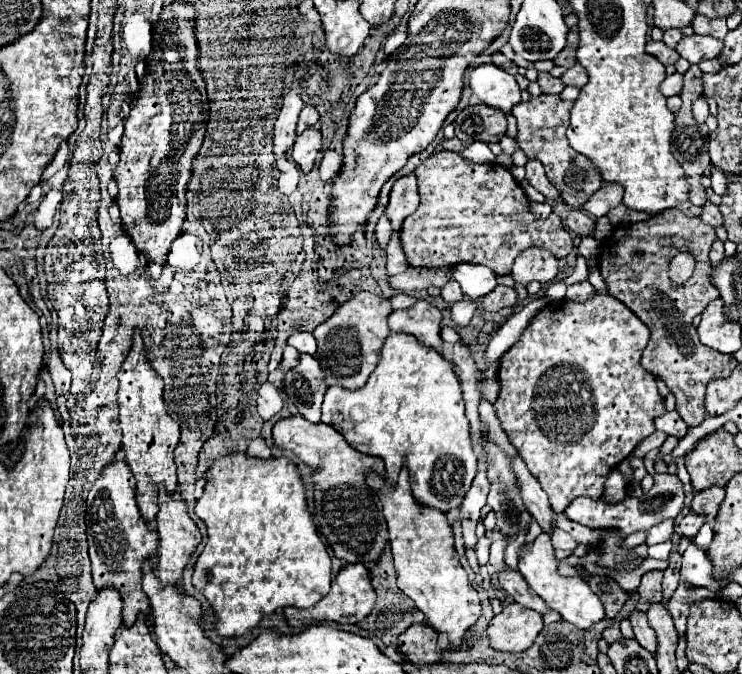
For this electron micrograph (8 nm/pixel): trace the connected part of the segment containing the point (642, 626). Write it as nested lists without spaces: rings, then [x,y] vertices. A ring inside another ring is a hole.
[[[635,610],[635,612],[631,612],[631,618],[629,618],[629,620],[631,620],[631,624],[633,624],[637,642],[639,642],[645,650],[649,650],[651,654],[655,654],[655,652],[657,652],[657,634],[655,634],[655,630],[649,626],[645,612]]]

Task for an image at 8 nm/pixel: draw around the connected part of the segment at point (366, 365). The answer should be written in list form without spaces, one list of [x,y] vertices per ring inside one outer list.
[[[357,292],[347,300],[339,310],[315,328],[315,340],[319,344],[317,360],[323,366],[327,386],[343,386],[349,390],[361,388],[367,384],[367,378],[381,360],[383,342],[389,336],[387,318],[393,312],[387,298],[373,292]]]

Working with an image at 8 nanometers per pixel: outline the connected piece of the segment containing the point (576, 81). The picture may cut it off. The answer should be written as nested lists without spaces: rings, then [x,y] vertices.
[[[575,64],[573,68],[569,68],[565,74],[563,74],[563,82],[567,84],[567,86],[577,86],[577,88],[581,88],[581,86],[585,86],[587,84],[587,70],[581,66],[581,64]]]

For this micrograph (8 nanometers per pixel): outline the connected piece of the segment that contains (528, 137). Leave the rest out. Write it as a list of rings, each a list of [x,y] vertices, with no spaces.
[[[541,94],[537,98],[531,98],[529,102],[521,102],[519,106],[515,106],[511,114],[517,118],[519,126],[519,148],[527,154],[527,158],[535,158],[545,166],[547,178],[559,190],[563,202],[573,208],[579,208],[589,200],[591,194],[595,194],[601,188],[603,180],[599,178],[599,172],[591,166],[591,162],[587,162],[587,158],[583,158],[569,146],[565,130],[569,126],[571,108],[573,102],[565,102],[559,94]]]

